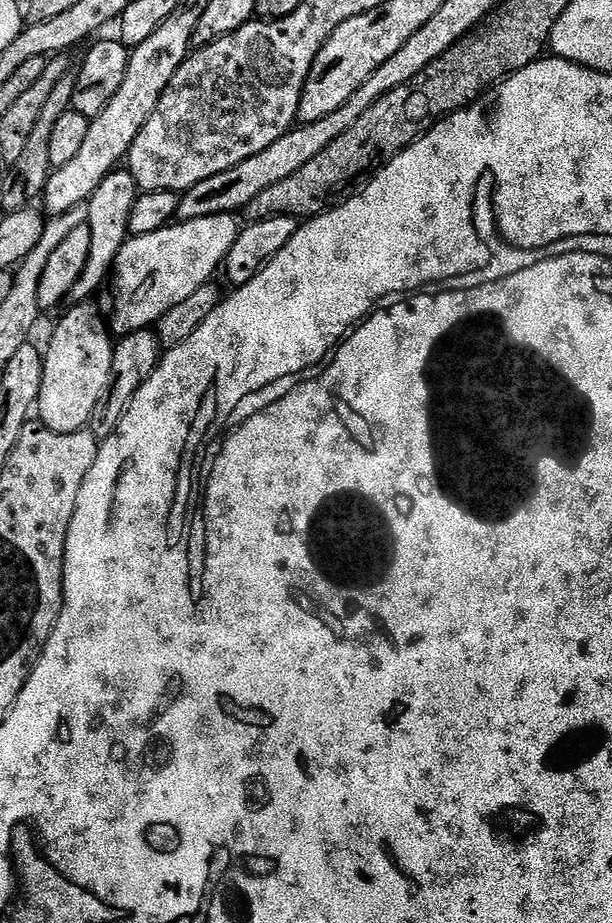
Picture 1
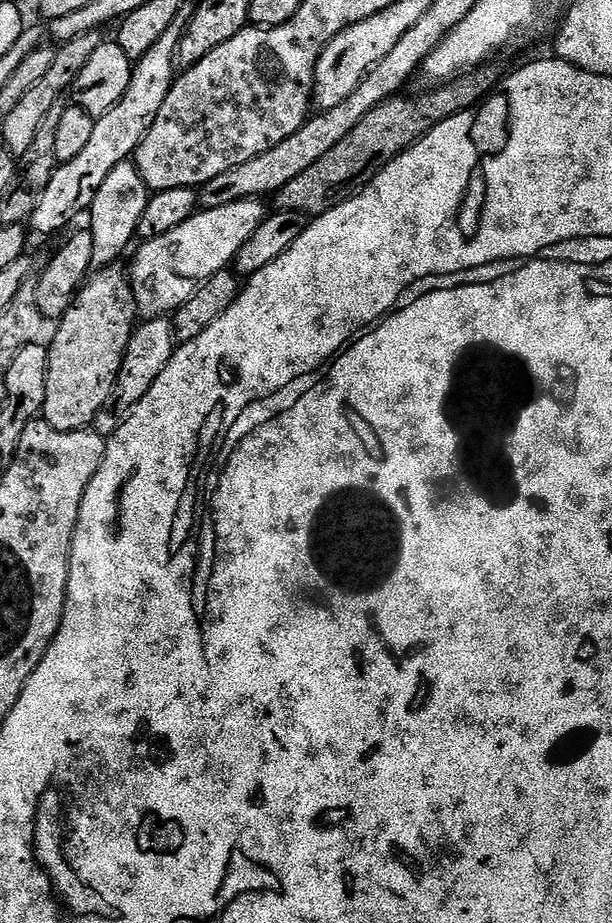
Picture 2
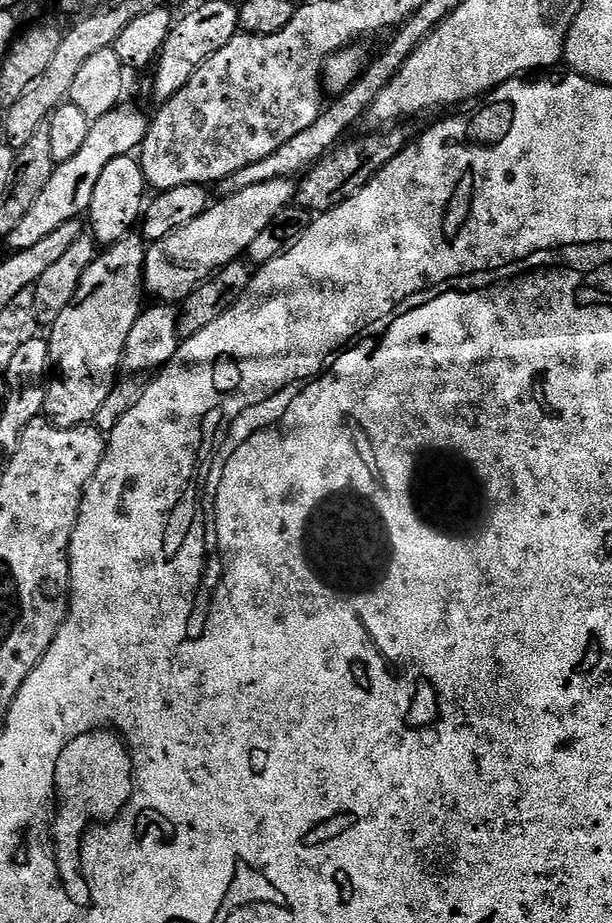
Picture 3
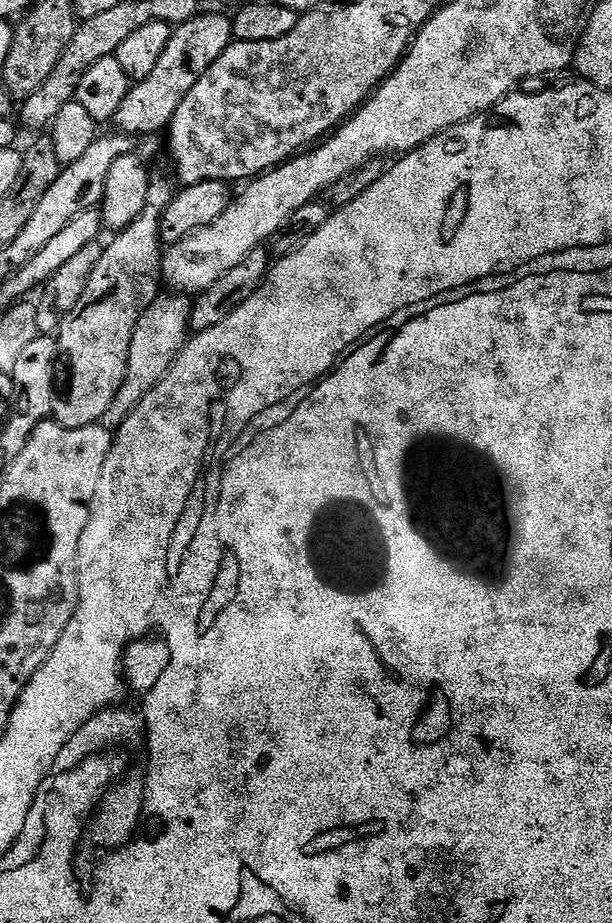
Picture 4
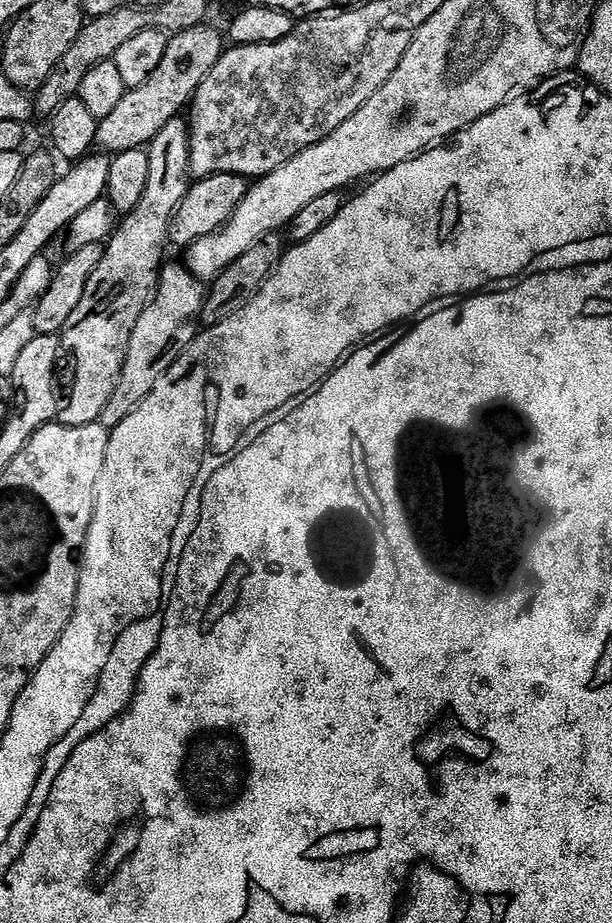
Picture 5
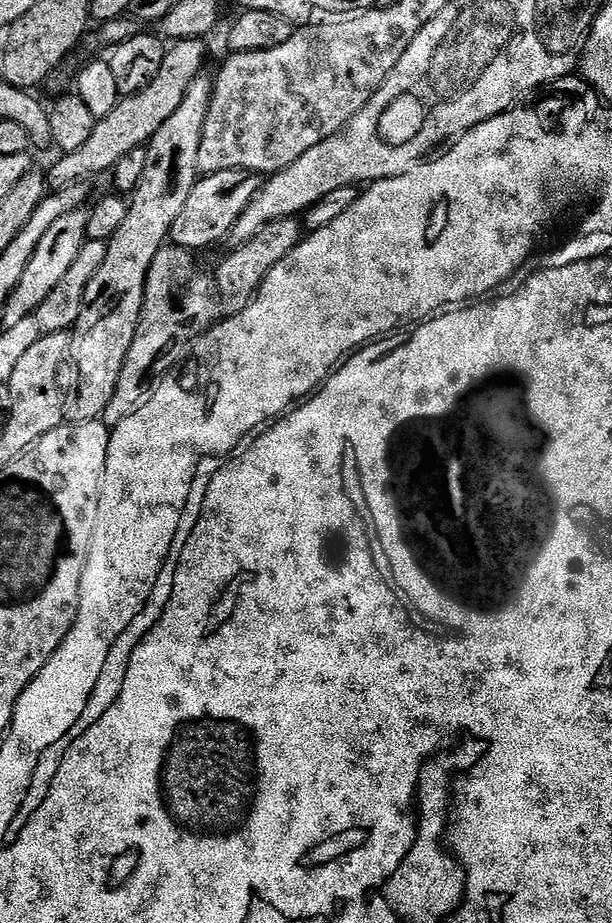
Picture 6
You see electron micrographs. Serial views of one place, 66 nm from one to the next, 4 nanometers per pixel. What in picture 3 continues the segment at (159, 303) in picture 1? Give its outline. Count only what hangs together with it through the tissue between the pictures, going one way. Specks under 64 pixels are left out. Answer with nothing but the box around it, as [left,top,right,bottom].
[144,178,296,302]

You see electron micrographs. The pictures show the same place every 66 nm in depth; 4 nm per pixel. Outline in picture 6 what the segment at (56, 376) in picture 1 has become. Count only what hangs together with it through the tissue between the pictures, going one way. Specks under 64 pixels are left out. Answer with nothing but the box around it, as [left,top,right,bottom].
[70,74,212,421]

